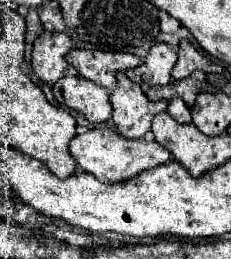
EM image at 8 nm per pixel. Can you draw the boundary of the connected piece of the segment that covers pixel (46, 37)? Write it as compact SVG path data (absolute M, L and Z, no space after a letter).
M42 32L42 36L34 42L32 50L32 70L34 74L46 82L54 84L64 76L78 74L74 66L66 62L66 54L72 48L72 40L64 32Z

